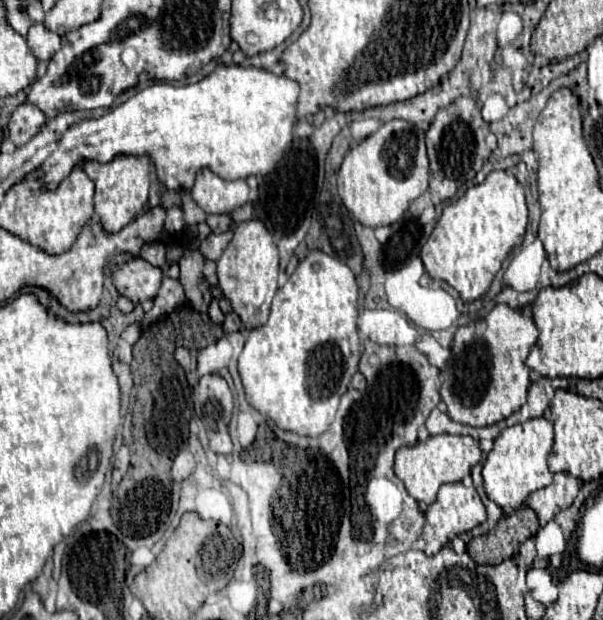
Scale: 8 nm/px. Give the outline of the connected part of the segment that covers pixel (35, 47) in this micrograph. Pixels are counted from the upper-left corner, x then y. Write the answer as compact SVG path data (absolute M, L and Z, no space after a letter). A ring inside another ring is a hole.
M35 23L31 29L29 29L29 35L27 35L27 45L29 45L29 51L35 55L37 61L45 61L45 59L51 59L57 51L59 51L59 35L47 31L43 27L43 23Z

